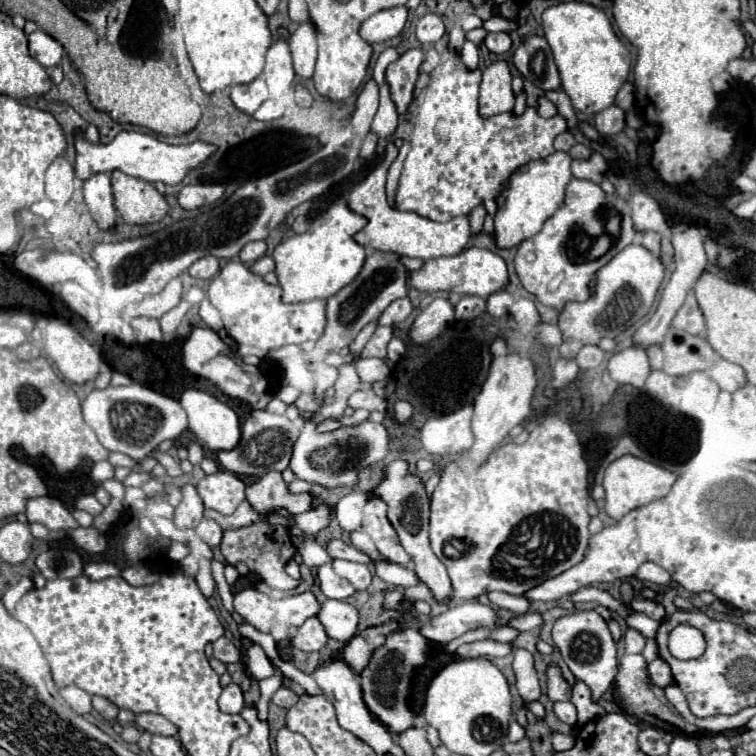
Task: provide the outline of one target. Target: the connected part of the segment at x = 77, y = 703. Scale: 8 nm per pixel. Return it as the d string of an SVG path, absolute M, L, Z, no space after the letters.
M58 687L58 693L66 699L66 703L80 715L86 715L92 711L92 703L90 703L90 695L86 691L82 691L80 687Z

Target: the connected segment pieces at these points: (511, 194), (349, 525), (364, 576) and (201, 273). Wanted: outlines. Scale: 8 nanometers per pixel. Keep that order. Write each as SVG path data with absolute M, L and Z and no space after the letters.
M556 151L544 159L530 161L518 168L510 179L502 185L500 195L496 197L496 215L494 215L494 233L498 249L510 249L520 245L524 239L536 235L544 221L562 205L564 189L572 179L570 171L570 155L564 151Z
M354 491L354 493L344 495L338 501L338 505L334 509L336 509L338 523L344 531L350 533L350 531L356 531L356 529L362 527L362 509L364 509L368 499L370 499L370 493Z
M334 559L332 561L332 567L334 571L348 579L358 591L362 589L368 589L370 581L372 581L372 573L368 569L368 565L362 565L362 563L354 563L354 561L342 561L342 559Z
M206 255L204 259L198 259L188 269L188 273L192 277L196 277L196 279L212 279L216 275L216 271L220 271L220 261L216 257L212 257L212 255Z

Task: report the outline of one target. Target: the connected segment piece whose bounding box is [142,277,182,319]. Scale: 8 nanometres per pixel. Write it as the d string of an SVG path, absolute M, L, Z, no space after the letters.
M176 277L176 279L172 279L172 283L168 283L166 291L162 291L162 293L158 293L152 299L146 299L142 303L142 313L148 315L148 317L158 319L168 309L172 309L174 305L178 305L180 295L182 295L182 279Z

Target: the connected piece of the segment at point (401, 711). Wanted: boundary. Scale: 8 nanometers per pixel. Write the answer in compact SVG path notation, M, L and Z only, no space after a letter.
M404 621L404 629L388 635L386 643L372 655L368 669L362 671L362 691L364 701L368 709L392 731L402 733L412 725L414 713L408 709L408 693L410 693L410 673L414 667L422 665L426 661L428 653L428 639L410 625L410 621Z

